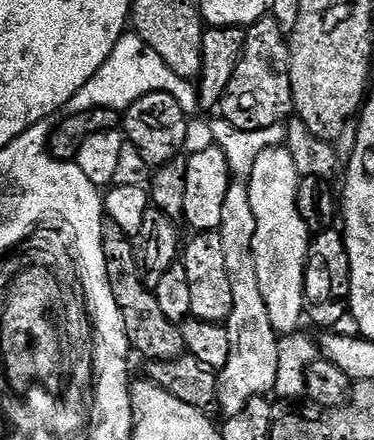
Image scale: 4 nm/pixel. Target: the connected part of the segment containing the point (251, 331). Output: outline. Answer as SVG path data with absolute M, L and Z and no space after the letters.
M233 182L229 185L219 231L227 261L227 278L231 281L231 314L227 321L231 358L227 358L227 366L223 366L217 377L216 407L221 408L222 417L228 418L239 414L252 399L268 397L275 386L275 370L279 370L279 333L271 326L267 302L263 302L259 290L259 274L255 274L255 213L251 210L248 183Z

